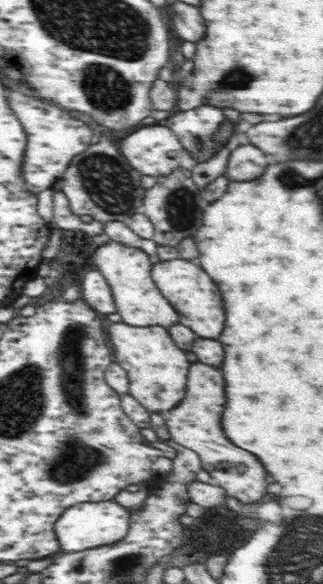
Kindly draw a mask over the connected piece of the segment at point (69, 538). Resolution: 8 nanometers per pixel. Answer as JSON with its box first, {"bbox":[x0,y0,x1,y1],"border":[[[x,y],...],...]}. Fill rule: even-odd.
{"bbox":[55,501,130,551],"border":[[[116,501],[83,502],[75,505],[59,517],[59,525],[55,525],[55,533],[59,537],[61,549],[65,551],[85,551],[111,545],[125,539],[130,529],[130,513],[127,507]]]}

